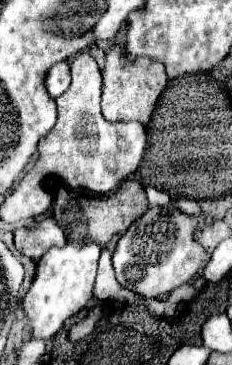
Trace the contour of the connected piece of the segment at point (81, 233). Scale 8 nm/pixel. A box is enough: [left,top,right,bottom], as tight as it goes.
[53,179,147,245]

